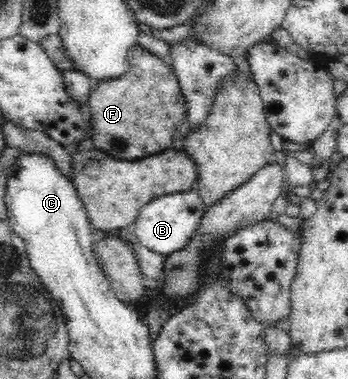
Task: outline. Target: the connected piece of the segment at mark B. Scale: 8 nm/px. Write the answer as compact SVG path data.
M196 186L182 190L180 193L170 193L151 200L137 216L132 233L136 242L151 251L161 253L168 257L170 253L183 249L197 233L201 220L206 215L204 203Z

